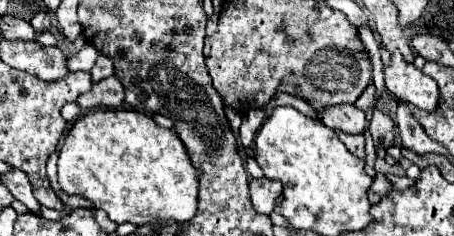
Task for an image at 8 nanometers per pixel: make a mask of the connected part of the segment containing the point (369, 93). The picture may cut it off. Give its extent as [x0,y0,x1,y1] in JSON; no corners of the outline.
[354,85,378,111]

